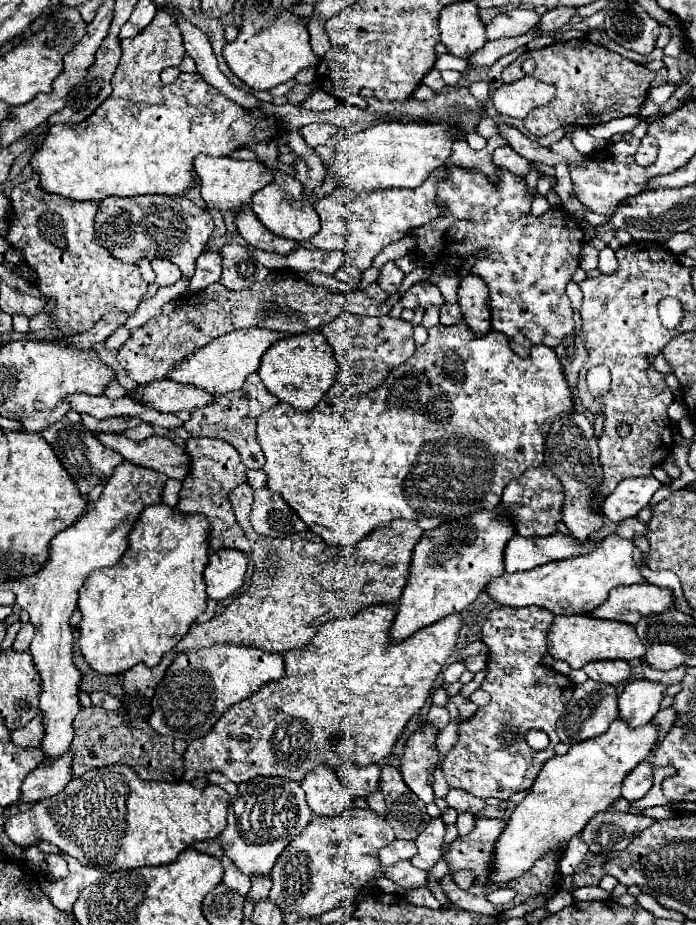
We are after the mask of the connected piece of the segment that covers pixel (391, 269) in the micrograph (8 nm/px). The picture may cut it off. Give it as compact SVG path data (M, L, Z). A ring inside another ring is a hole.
M388 261L388 263L380 269L380 275L378 275L378 281L376 281L376 283L378 283L388 295L396 295L402 279L404 279L404 273L400 271L400 267L398 267L394 261Z

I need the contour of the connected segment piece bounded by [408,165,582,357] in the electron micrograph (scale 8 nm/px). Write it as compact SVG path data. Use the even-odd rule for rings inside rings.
M448 165L446 173L448 175L438 183L436 195L440 215L428 225L420 225L408 233L416 239L416 253L434 267L442 263L444 275L456 275L456 271L466 265L468 257L484 253L484 257L478 257L470 265L470 273L482 277L488 285L492 331L506 335L512 351L520 357L528 357L532 345L538 343L558 347L568 335L574 333L574 311L570 309L566 285L570 283L572 273L578 269L582 227L578 223L550 223L548 215L534 217L530 213L532 195L528 195L524 177L518 177L506 169L496 167L496 183L492 183L486 175L480 175L480 171L468 171L466 167Z

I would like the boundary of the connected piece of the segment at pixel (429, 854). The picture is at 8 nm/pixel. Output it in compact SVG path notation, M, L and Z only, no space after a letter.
M432 819L428 827L418 835L416 847L418 853L412 859L412 865L419 869L429 871L436 861L442 857L442 839L444 839L444 821L442 819Z

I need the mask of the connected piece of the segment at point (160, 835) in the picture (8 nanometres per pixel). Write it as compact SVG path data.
M112 765L102 769L92 769L80 779L72 779L60 795L32 805L24 813L16 813L4 823L8 839L18 847L32 847L38 841L48 841L64 849L70 857L78 859L82 865L98 865L102 871L116 869L136 869L144 865L168 865L176 857L194 845L196 841L210 841L226 829L226 811L230 795L218 787L208 785L206 789L196 789L190 783L148 783L140 781L130 767Z

